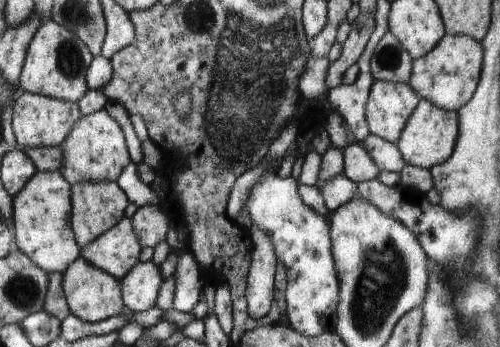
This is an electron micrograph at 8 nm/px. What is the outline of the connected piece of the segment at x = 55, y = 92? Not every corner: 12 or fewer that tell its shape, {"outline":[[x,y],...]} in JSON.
{"outline":[[50,19],[31,38],[20,89],[77,103],[93,57]]}

